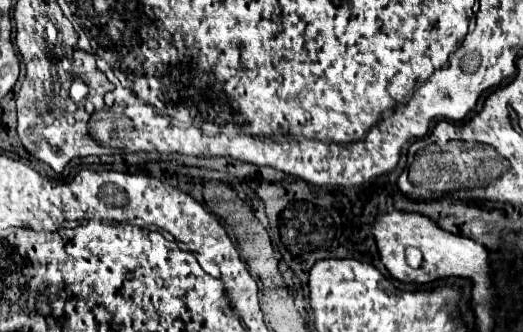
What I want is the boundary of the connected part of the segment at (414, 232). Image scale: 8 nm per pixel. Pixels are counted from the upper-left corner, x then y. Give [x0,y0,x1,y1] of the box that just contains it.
[373,212,495,304]

